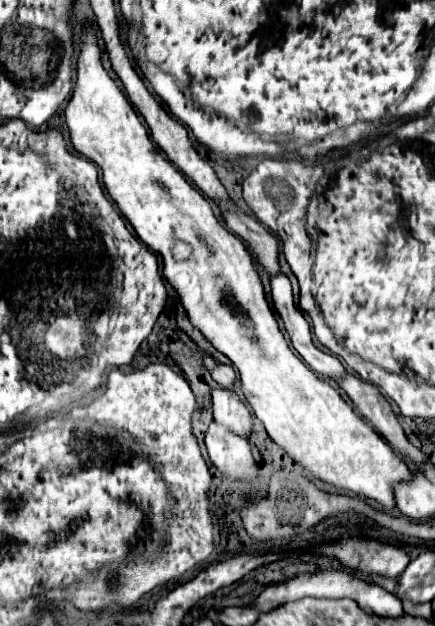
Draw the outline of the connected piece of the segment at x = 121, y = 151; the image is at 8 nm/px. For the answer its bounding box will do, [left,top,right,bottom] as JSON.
[66,31,410,511]

